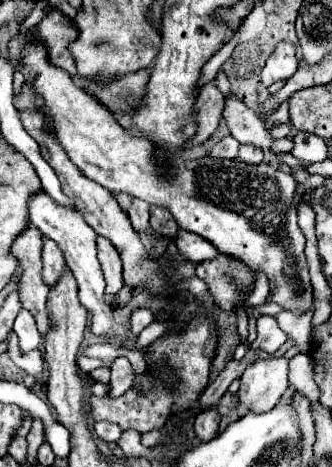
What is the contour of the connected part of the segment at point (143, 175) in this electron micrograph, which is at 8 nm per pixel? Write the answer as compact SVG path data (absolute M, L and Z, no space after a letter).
M33 43L31 49L27 49L23 65L31 69L29 79L45 99L59 145L85 177L91 181L106 181L106 188L113 194L125 191L137 199L169 209L181 229L205 237L221 253L245 261L253 271L265 271L267 279L275 285L273 301L287 311L301 313L311 305L313 289L303 255L305 237L297 225L297 211L291 203L295 191L295 177L291 173L275 171L271 165L261 163L245 165L237 159L203 157L185 161L177 155L177 181L173 181L173 185L161 185L157 173L153 173L153 165L149 165L153 145L141 135L127 133L103 105L77 87L67 71L49 65L41 43Z

